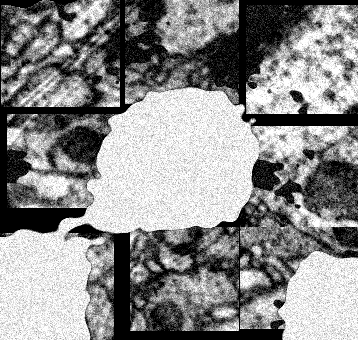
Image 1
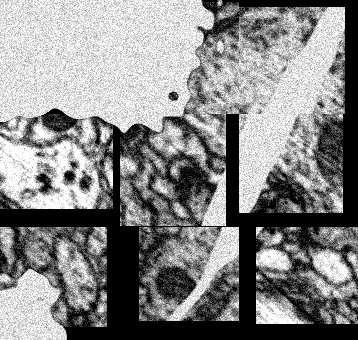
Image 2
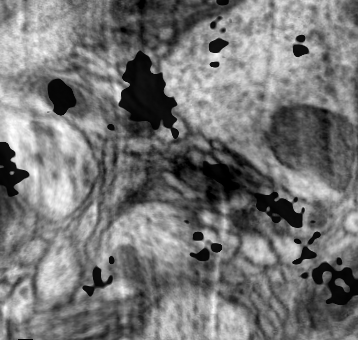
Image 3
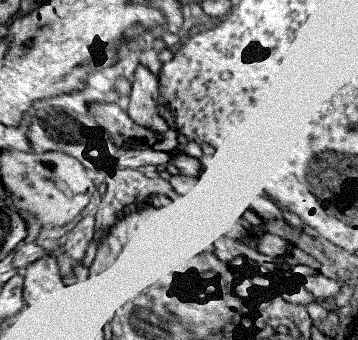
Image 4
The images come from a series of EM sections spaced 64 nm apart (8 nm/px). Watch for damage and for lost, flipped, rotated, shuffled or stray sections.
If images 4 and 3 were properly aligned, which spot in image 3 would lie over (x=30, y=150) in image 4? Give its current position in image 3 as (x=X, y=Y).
(x=34, y=116)

